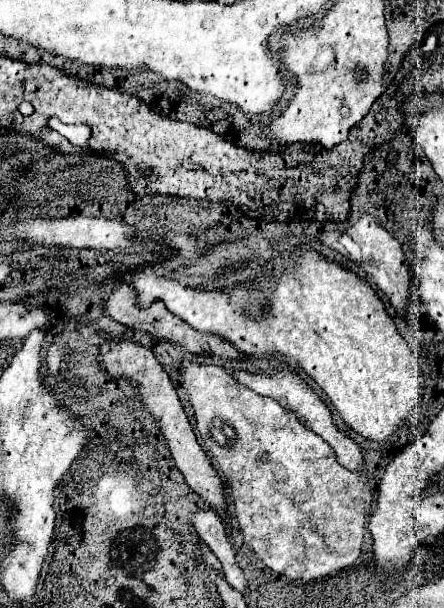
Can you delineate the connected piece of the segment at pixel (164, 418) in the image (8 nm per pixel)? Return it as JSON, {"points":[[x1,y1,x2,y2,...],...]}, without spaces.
{"points":[[118,341,118,343,102,343,100,345,100,357,108,369,108,373,112,377,126,377,132,383,138,385,138,391,142,395,144,405,150,409,150,413,158,419,158,423,162,425,162,433,168,441,170,453,176,461,176,467,180,469,180,473,184,475,188,487,200,497,204,499,216,513,220,513,220,517,224,521,230,519,228,511,226,511,226,491,224,491,224,483,220,479,220,475,216,473,216,469,212,467,210,459,206,457,206,453,202,451,200,443,196,441,196,435,192,431,192,425,188,423,188,417,180,405,180,399,176,395,176,389,172,385,172,381,168,379,166,371,162,369,162,365,158,363,158,359,154,357,154,353,148,347,142,347,138,343,132,341]]}

